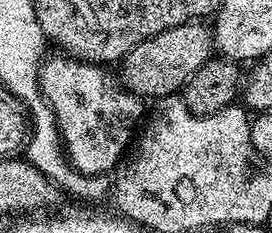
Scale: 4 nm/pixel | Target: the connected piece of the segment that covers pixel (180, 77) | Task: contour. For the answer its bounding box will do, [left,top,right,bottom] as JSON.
[119,21,214,99]

